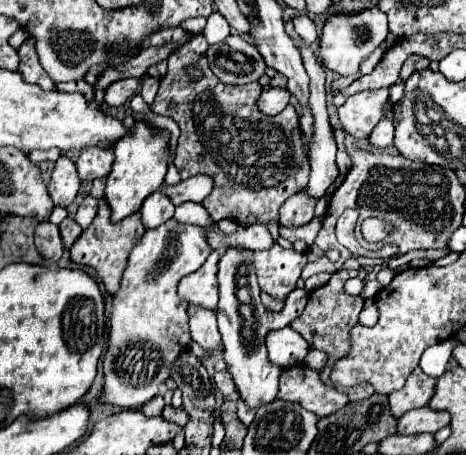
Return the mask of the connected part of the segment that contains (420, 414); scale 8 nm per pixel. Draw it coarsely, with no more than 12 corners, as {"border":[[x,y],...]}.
{"border":[[428,405],[408,411],[398,433],[436,433],[450,425],[450,413]]}

